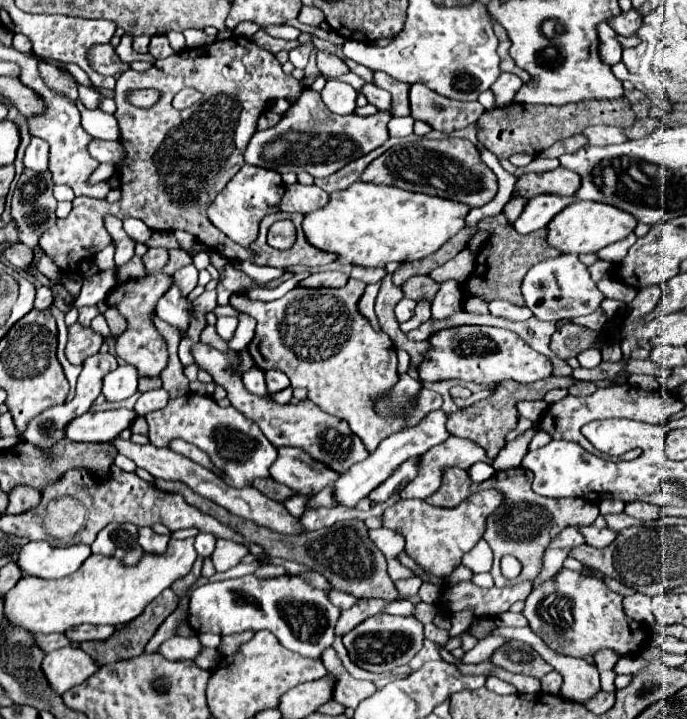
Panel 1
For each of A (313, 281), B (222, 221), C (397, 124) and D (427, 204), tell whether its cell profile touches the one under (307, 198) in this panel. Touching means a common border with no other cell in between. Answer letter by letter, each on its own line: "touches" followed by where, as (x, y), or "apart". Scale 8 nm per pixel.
A: apart
B: touches (282, 197)
C: apart
D: touches (320, 207)

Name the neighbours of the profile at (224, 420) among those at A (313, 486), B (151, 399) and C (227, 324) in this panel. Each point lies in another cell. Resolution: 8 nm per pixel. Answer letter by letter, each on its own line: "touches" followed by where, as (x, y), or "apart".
A: touches (272, 463)
B: touches (158, 409)
C: apart

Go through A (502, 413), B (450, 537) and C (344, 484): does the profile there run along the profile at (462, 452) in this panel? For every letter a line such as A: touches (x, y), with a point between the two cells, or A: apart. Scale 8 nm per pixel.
A: touches (474, 442)
B: touches (413, 498)
C: touches (434, 446)

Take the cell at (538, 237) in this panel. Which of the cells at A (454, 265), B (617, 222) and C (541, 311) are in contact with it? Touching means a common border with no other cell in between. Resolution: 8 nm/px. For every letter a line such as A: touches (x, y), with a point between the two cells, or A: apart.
A: touches (474, 267)
B: touches (549, 244)
C: touches (527, 272)

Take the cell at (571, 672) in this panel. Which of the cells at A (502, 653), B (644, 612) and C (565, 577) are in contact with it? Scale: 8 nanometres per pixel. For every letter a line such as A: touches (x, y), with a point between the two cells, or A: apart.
A: touches (534, 650)
B: apart
C: touches (551, 648)

